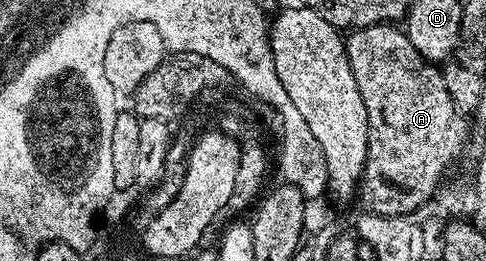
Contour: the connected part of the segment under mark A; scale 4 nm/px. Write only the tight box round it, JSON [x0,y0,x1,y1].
[345,24,468,216]

